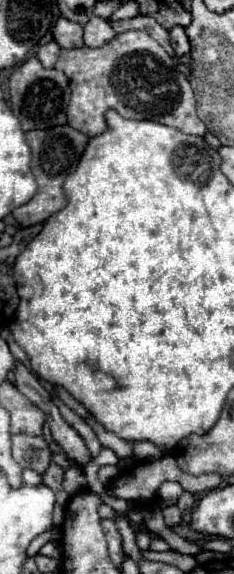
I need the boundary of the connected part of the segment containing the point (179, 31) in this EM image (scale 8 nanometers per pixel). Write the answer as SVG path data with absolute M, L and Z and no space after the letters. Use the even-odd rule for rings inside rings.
M183 26L171 28L171 46L173 46L177 56L183 56L183 54L189 52L189 40L187 40L187 34L185 34Z

